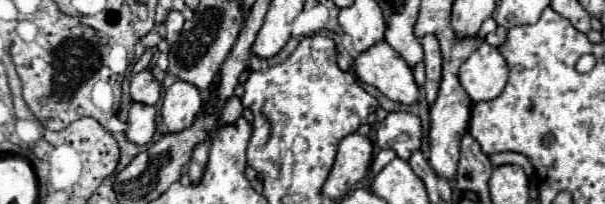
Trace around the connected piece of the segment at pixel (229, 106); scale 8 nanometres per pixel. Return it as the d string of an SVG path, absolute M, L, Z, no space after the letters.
M231 97L225 105L223 105L223 123L233 123L237 117L241 117L243 113L243 105L239 97Z

